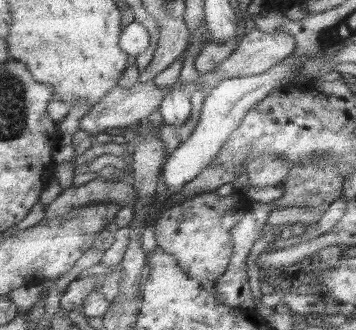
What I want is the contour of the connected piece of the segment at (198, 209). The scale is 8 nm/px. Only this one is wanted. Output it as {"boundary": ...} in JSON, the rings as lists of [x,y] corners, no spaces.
{"boundary":[[[234,190],[227,196],[203,192],[163,210],[155,224],[157,246],[177,258],[177,264],[195,280],[218,280],[230,265],[234,254],[233,229],[241,222],[252,201]]]}

